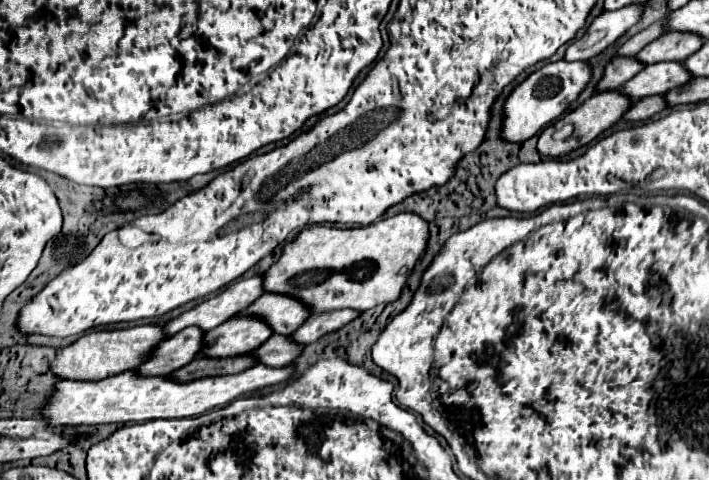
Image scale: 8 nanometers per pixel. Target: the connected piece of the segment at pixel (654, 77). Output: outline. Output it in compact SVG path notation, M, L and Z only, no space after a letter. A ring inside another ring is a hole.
M661 62L655 66L645 66L635 78L621 86L621 94L627 96L631 102L637 102L647 96L665 94L667 90L681 86L687 82L687 72L679 62Z

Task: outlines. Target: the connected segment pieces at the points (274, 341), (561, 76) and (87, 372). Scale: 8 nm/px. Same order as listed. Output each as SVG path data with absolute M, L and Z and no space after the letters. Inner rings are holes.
M273 334L267 342L255 348L251 356L259 364L265 364L271 368L283 368L283 366L289 366L299 356L299 350L303 350L303 346L295 346L295 342L291 342L289 338Z
M551 62L533 74L529 74L521 84L513 88L509 98L503 104L503 124L501 124L501 140L505 142L525 142L535 136L539 130L557 120L569 104L579 96L585 84L591 78L591 68L583 62Z
M135 326L125 330L101 330L83 334L77 342L57 352L57 358L49 364L49 370L59 380L103 380L113 374L121 374L137 368L153 346L163 340L161 326Z

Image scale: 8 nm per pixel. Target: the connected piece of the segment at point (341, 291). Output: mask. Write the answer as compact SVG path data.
M411 212L363 228L311 226L283 246L277 262L263 274L263 290L291 296L311 312L343 308L365 312L399 298L419 256L425 254L427 238L427 222Z

